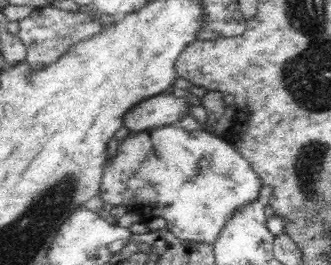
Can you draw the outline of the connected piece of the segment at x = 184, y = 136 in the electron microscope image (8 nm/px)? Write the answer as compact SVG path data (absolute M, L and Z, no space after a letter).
M174 125L142 132L130 132L118 143L116 155L108 157L104 163L104 175L97 193L104 203L112 206L126 206L134 210L140 205L146 207L148 222L156 217L164 217L167 229L184 243L212 246L224 230L228 221L245 206L260 199L263 183L252 170L246 158L226 140L204 130L186 131Z

